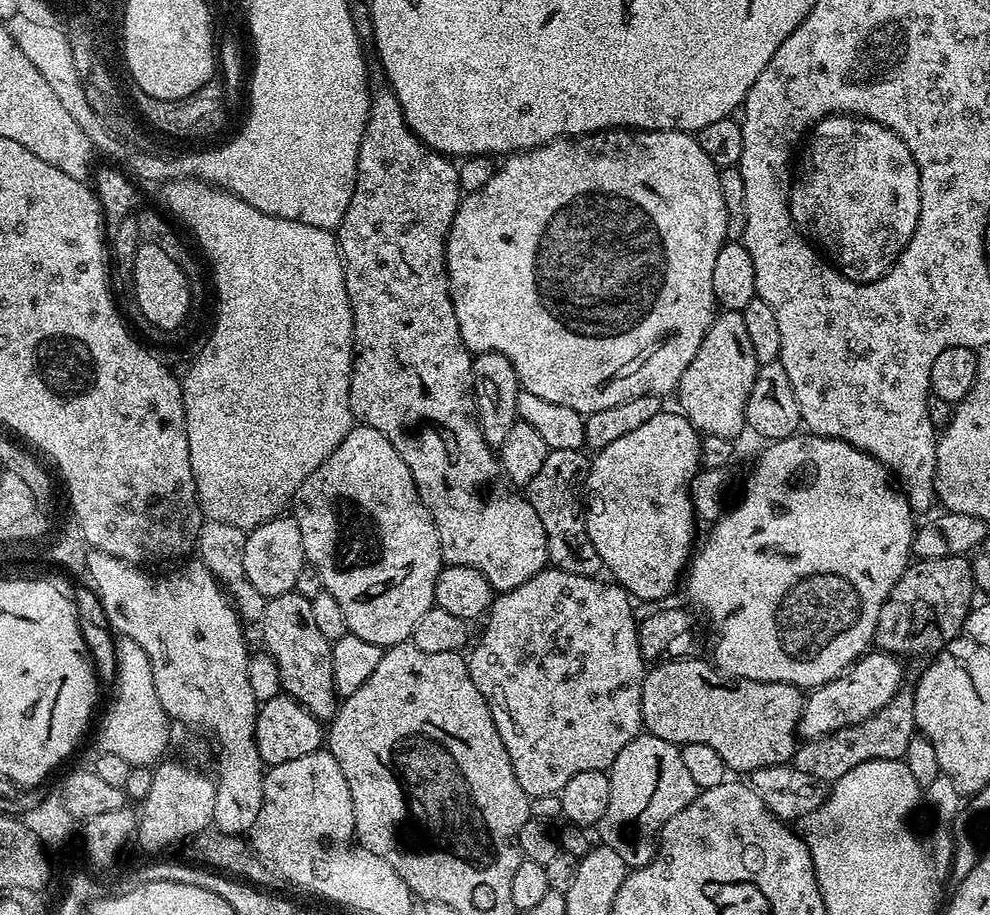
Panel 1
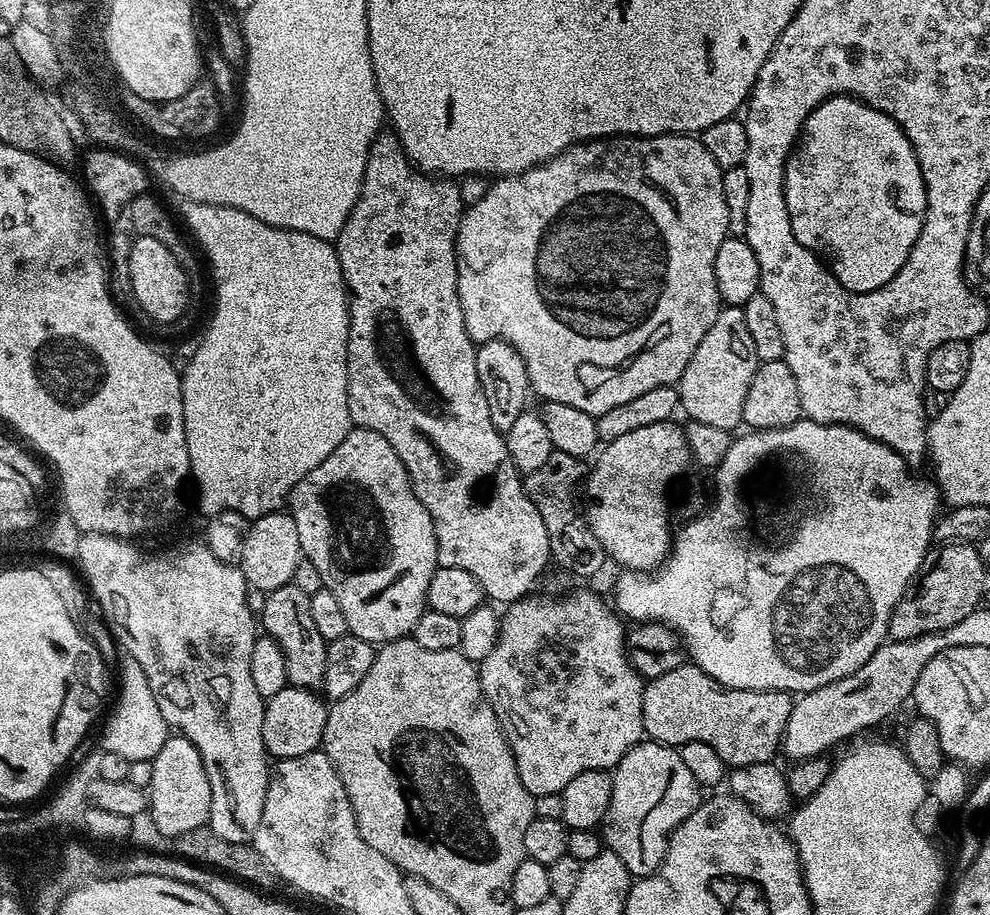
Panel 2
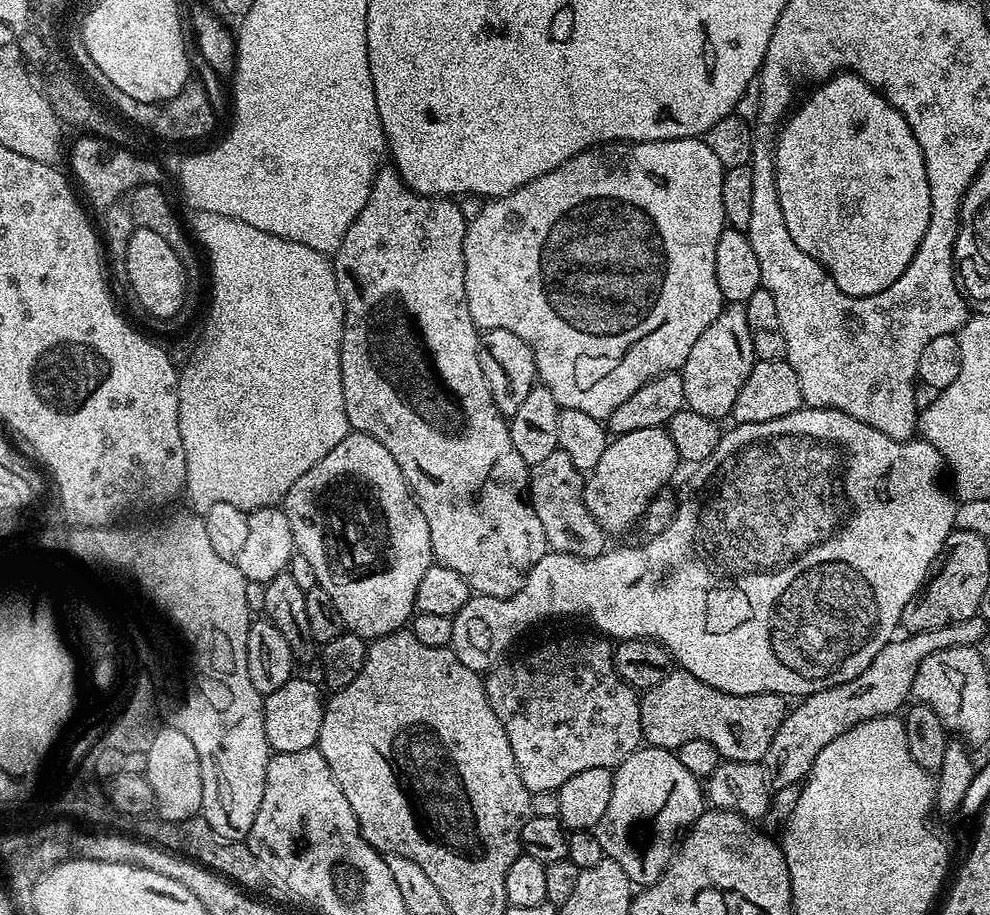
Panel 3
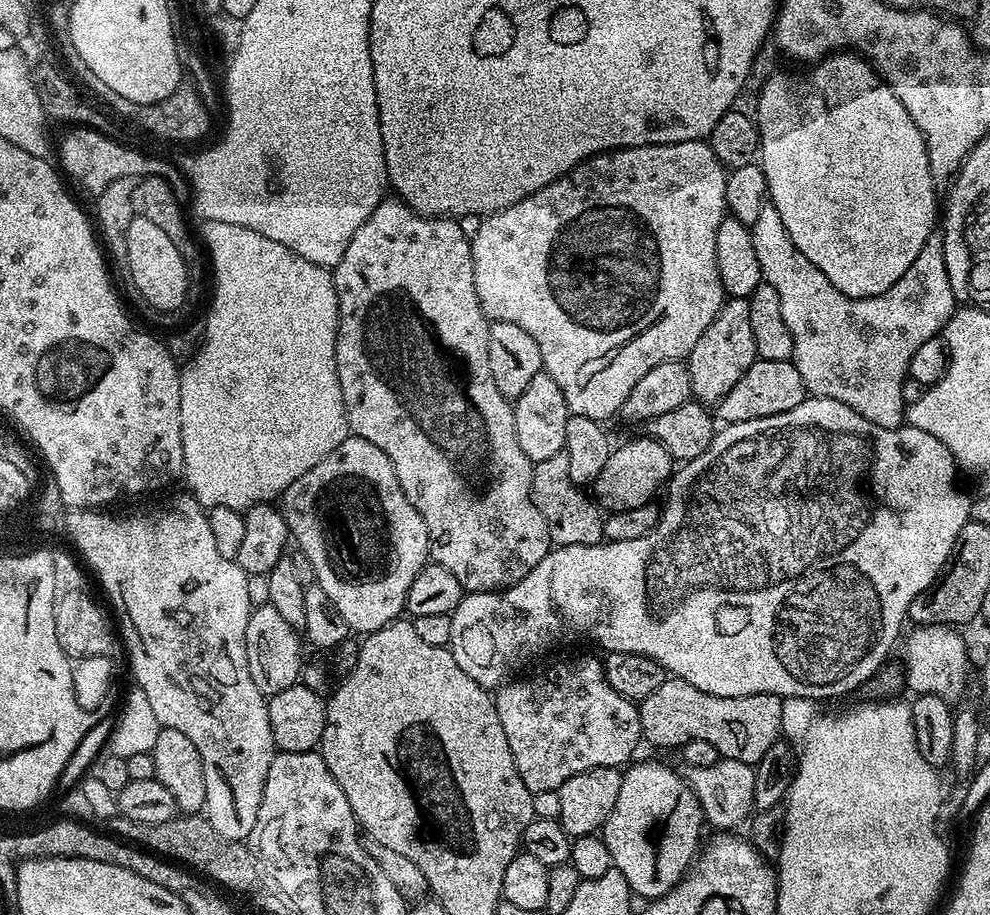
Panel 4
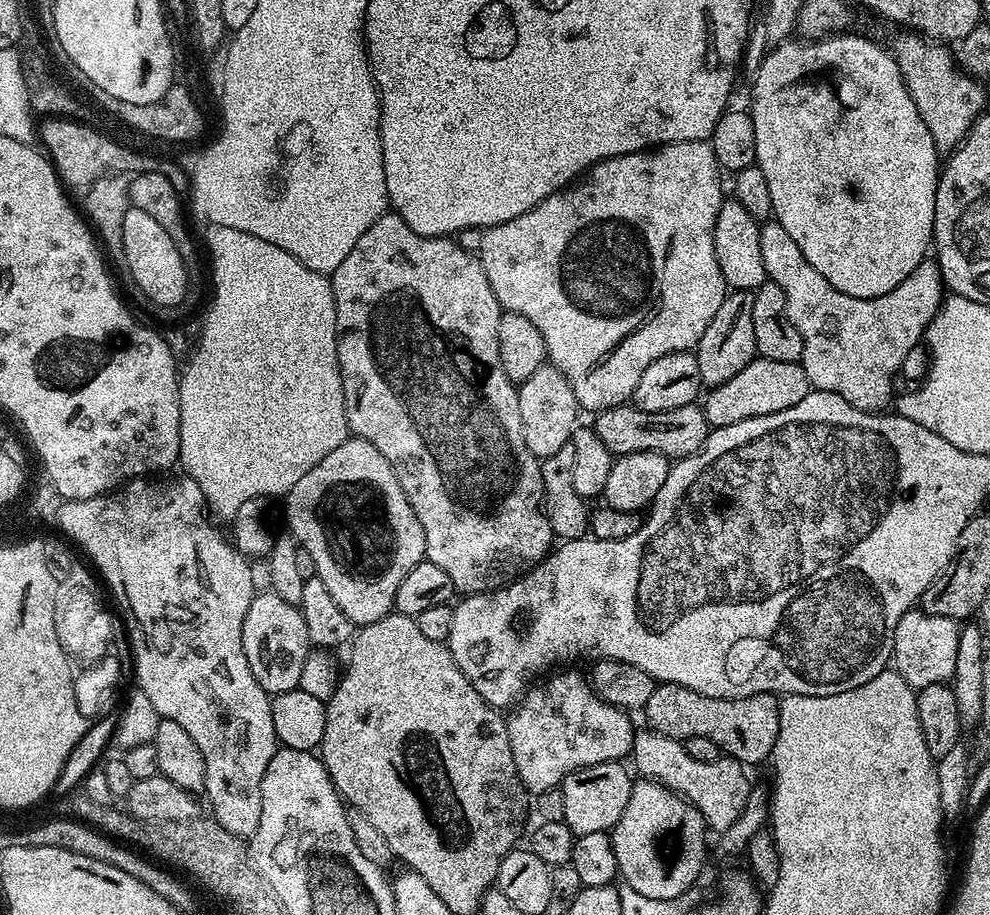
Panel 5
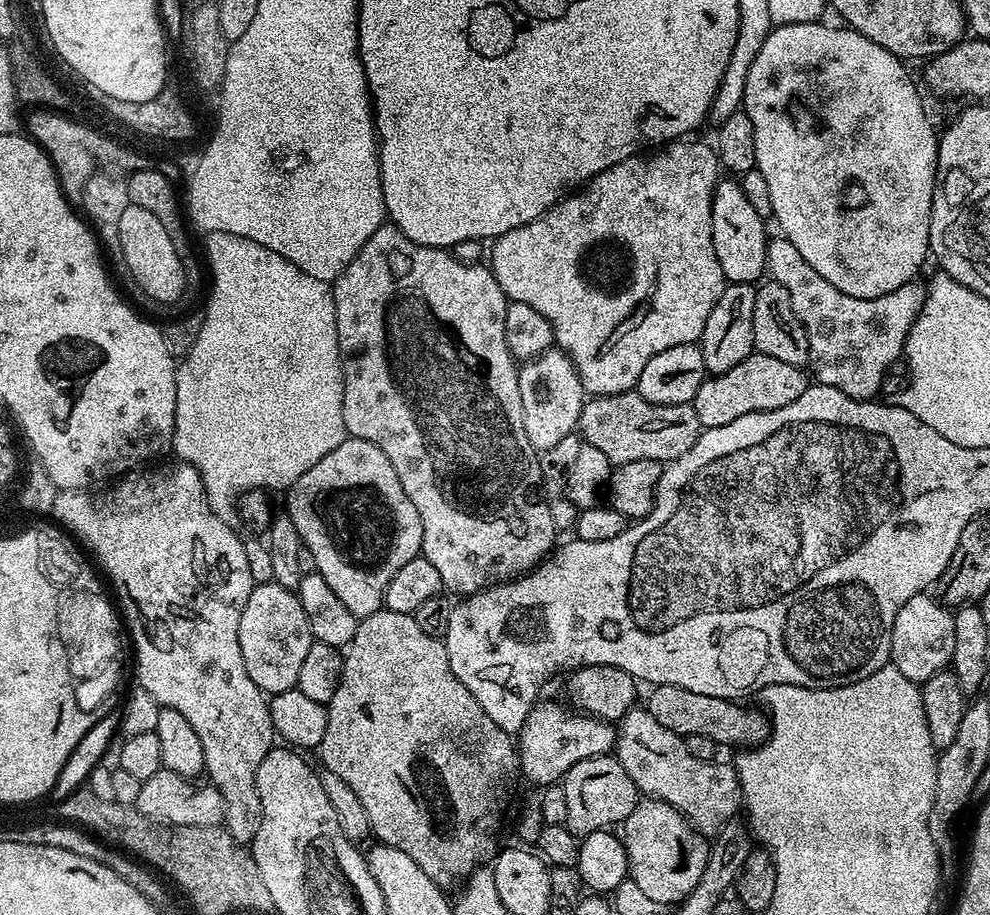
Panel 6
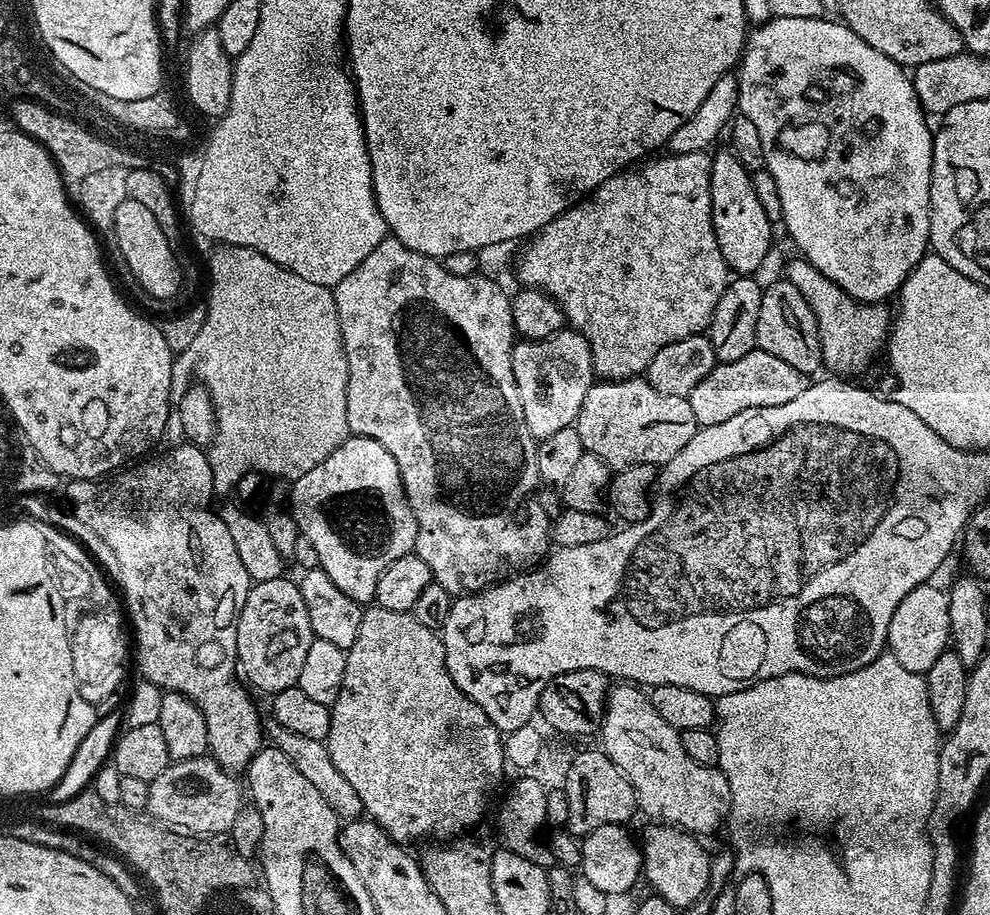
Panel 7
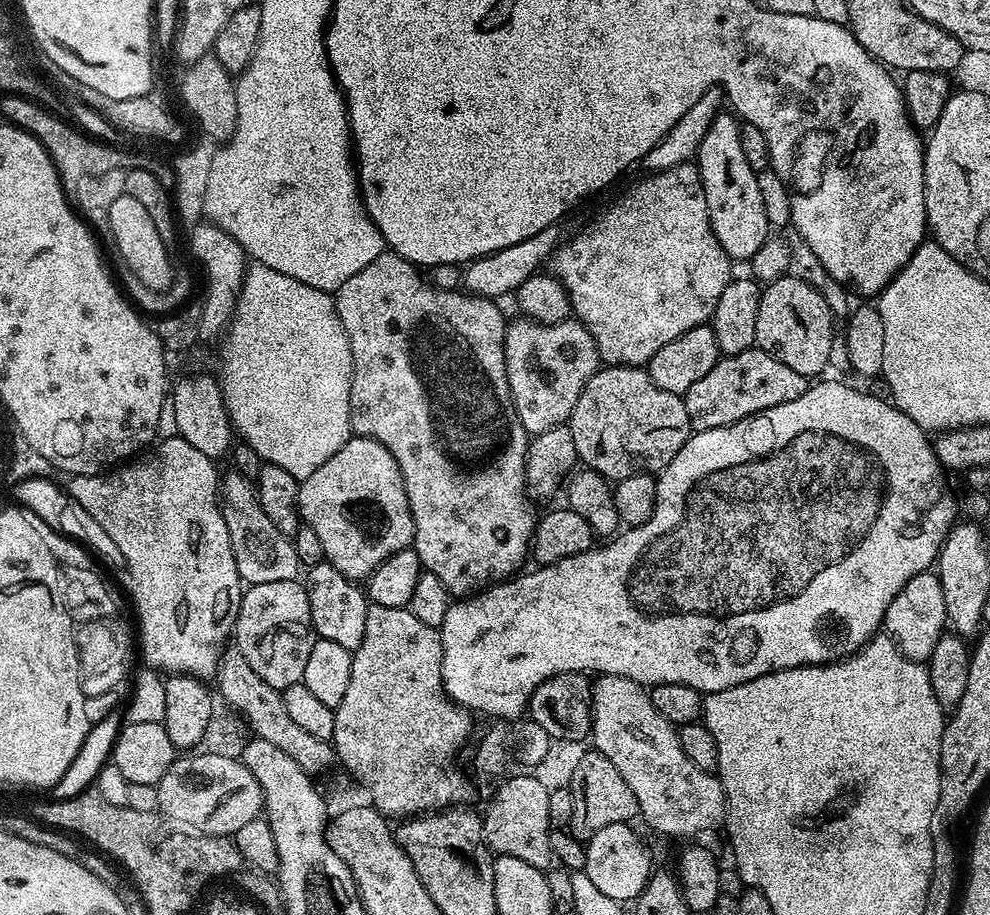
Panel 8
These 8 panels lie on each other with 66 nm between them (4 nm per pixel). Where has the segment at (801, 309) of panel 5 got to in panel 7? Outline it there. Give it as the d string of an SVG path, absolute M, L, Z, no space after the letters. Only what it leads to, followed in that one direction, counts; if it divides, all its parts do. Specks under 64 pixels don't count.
M795 258L788 264L786 278L794 286L798 286L802 298L814 310L814 318L818 322L818 338L820 339L820 349L822 350L822 364L825 369L829 368L829 373L835 374L840 378L856 378L859 372L864 372L872 364L872 359L876 355L885 351L888 334L892 331L893 313L888 313L888 304L881 303L860 303L852 296L848 296L830 278L826 278L811 264L807 258Z

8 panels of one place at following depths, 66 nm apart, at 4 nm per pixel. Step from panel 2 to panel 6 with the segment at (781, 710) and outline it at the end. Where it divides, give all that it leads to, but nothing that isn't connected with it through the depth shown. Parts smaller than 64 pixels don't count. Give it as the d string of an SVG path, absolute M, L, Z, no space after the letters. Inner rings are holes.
M658 684L651 689L652 692L646 701L646 707L654 718L666 730L674 730L679 736L702 734L710 738L718 746L724 744L737 744L737 749L747 750L768 739L770 720L759 707L743 708L743 703L722 698L710 698L710 694L694 694L694 690L686 690L682 686ZM760 710L760 712L759 712Z

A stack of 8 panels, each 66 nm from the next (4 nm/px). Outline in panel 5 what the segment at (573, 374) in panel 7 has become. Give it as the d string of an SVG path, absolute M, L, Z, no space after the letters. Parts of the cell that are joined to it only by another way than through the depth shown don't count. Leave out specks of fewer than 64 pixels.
M544 363L530 378L526 378L518 388L518 414L522 414L522 438L526 438L526 446L530 454L538 458L555 454L562 446L570 443L572 433L578 427L576 421L578 405L574 398L574 390L570 390L570 382L551 363Z

